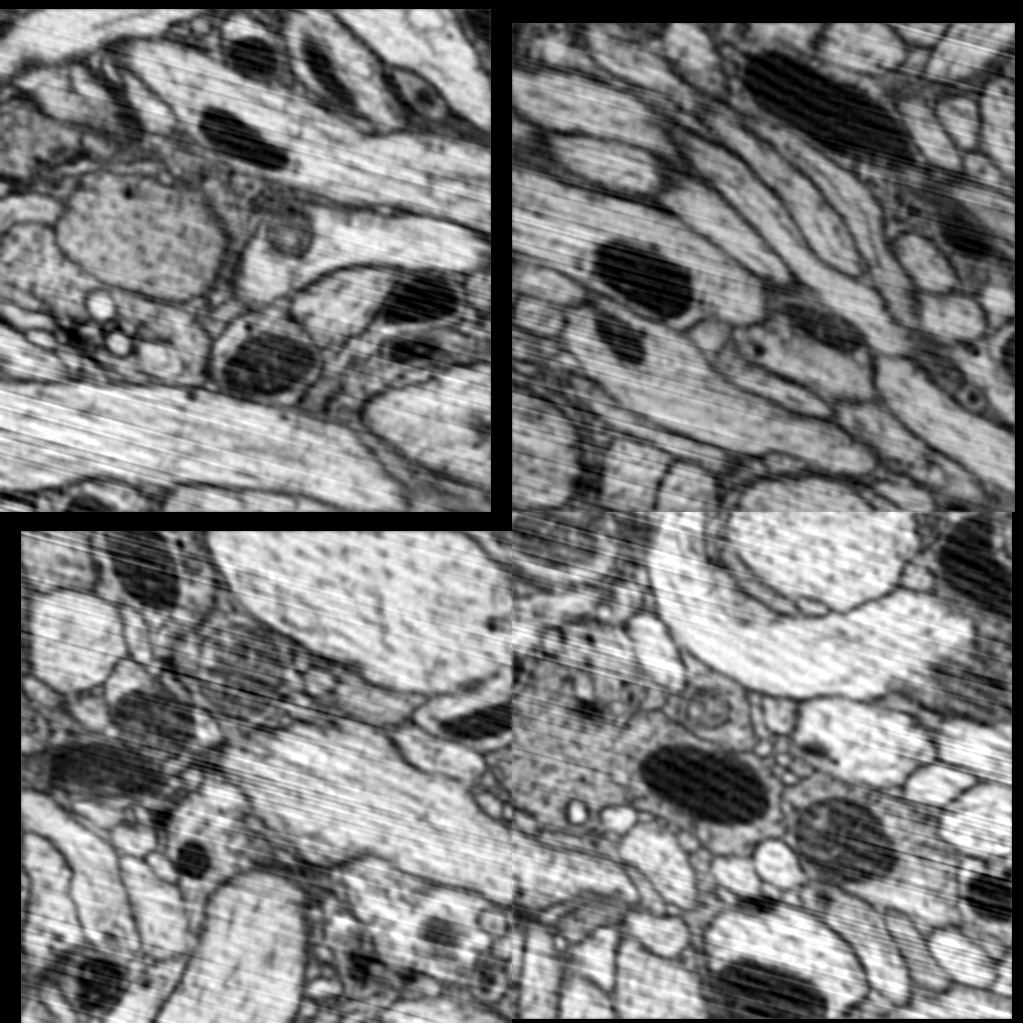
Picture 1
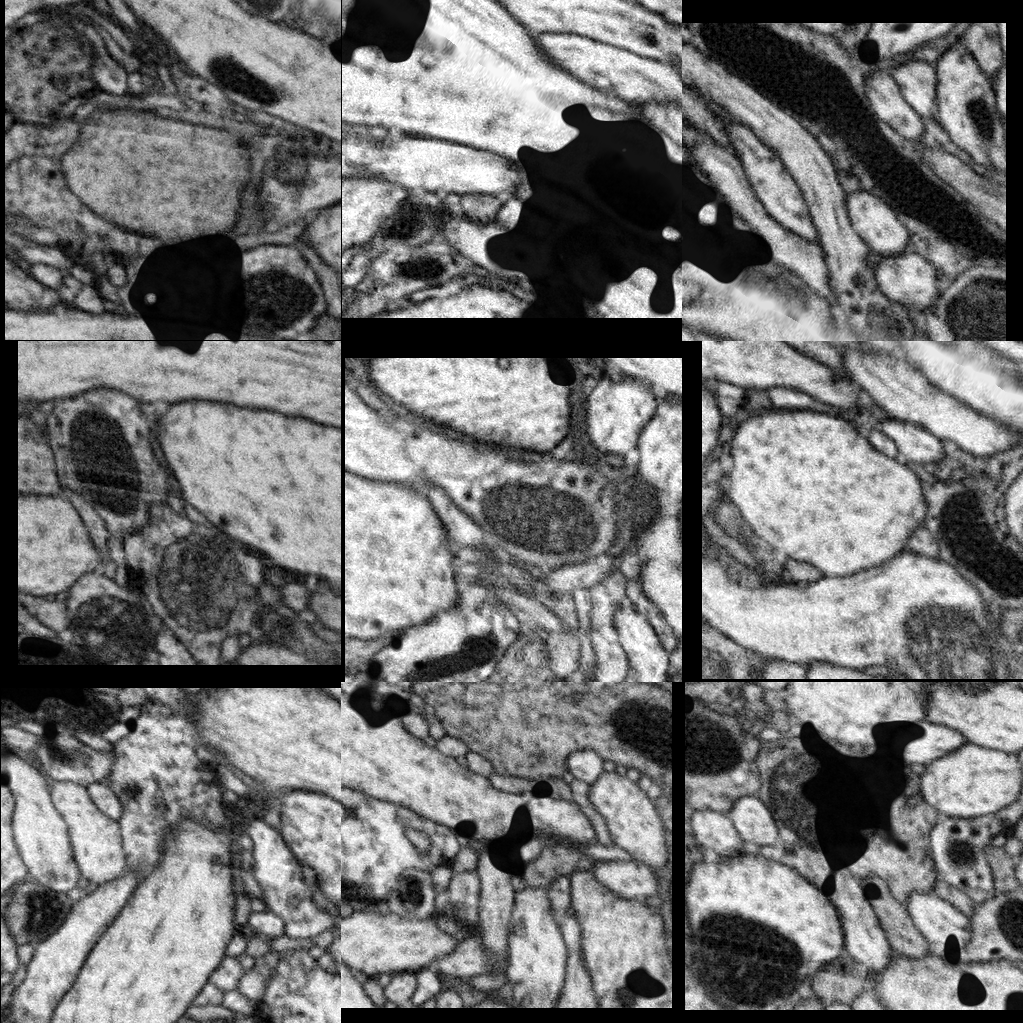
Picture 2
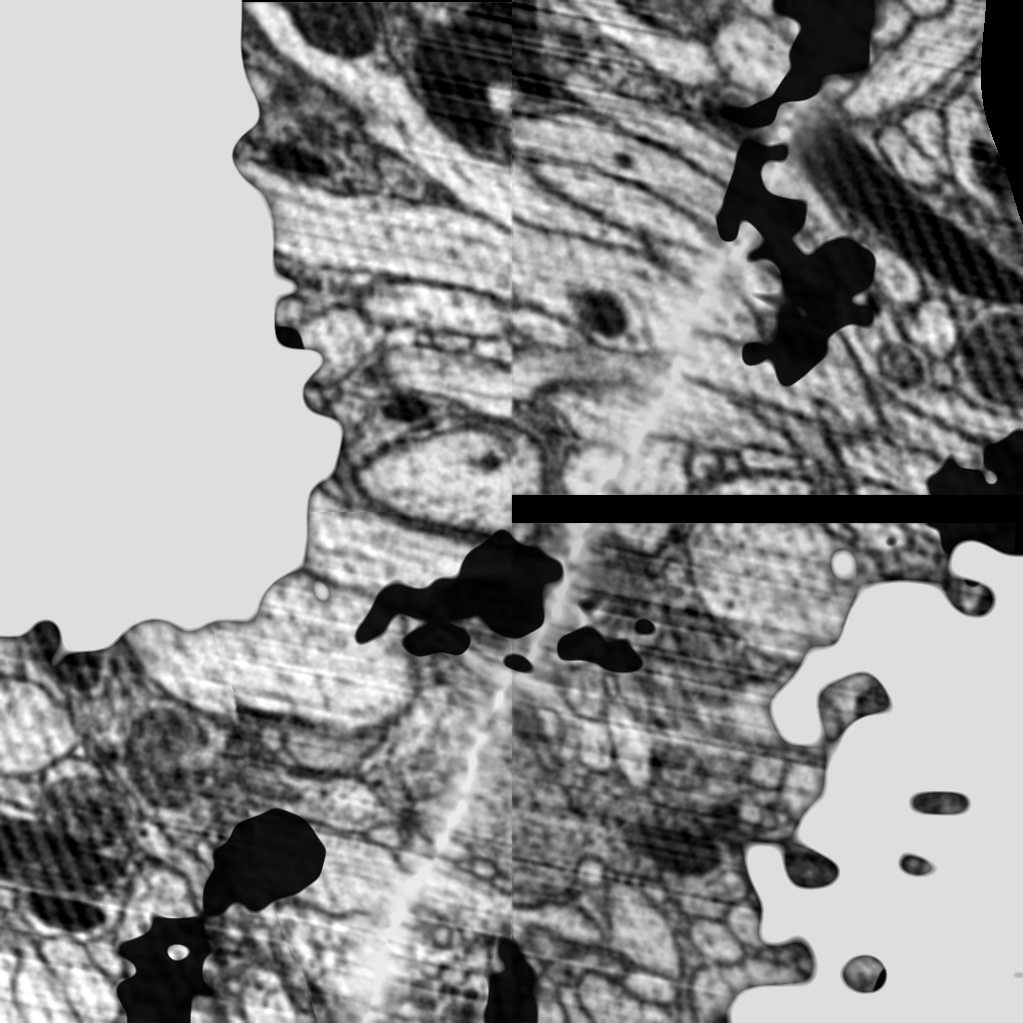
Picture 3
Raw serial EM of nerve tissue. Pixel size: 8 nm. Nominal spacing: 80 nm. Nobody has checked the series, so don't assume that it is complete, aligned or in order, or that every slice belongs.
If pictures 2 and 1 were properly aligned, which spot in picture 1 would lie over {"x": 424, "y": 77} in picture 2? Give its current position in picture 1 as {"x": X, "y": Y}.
{"x": 425, "y": 157}

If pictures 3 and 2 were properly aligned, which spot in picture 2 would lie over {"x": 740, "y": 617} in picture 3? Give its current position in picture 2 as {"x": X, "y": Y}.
{"x": 781, "y": 525}

